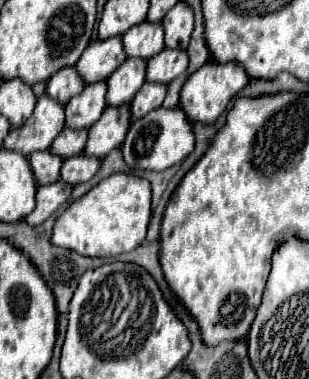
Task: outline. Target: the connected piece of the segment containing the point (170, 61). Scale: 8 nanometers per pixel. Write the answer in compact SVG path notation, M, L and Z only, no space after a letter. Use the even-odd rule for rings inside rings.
M162 49L158 55L148 59L148 81L158 81L168 85L172 79L182 75L188 67L188 53L186 51L170 51Z

